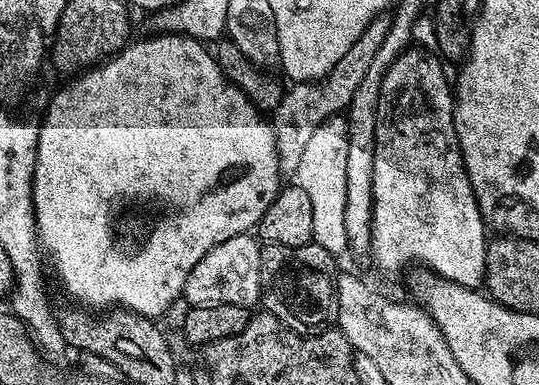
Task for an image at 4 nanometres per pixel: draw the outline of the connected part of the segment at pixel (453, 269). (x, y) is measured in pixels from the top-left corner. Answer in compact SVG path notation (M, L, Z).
M408 48L400 54L382 80L374 144L370 258L376 261L378 269L388 274L398 273L407 262L420 262L416 264L427 268L437 278L475 290L484 286L488 242L484 238L486 223L480 215L476 193L472 190L464 157L460 155L460 146L456 142L452 115L454 90L444 79L445 63L435 53L414 49Z

